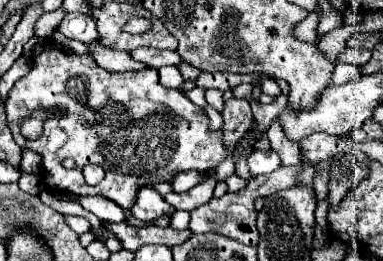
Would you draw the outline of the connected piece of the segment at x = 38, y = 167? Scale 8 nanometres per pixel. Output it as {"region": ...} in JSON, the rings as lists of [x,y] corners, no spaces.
{"region":[[[23,150],[21,170],[23,172],[33,172],[33,174],[43,174],[43,158],[39,154],[35,154],[35,152]]]}

